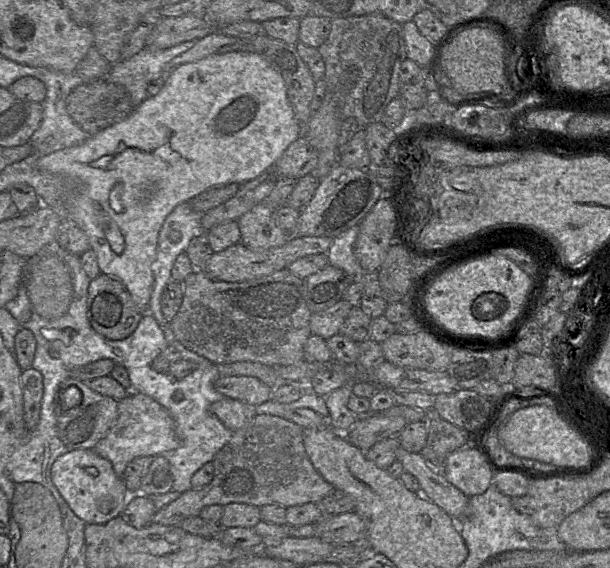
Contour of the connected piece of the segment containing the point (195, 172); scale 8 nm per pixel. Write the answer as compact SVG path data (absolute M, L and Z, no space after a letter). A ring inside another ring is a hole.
M230 51L212 54L193 63L185 63L165 75L165 84L160 92L147 98L135 108L134 112L81 144L65 148L36 160L39 170L61 176L72 183L73 192L67 207L67 217L75 221L87 234L92 249L97 257L102 274L119 279L130 293L134 303L144 313L148 313L148 305L154 286L152 264L156 259L158 236L166 217L180 203L189 202L200 193L215 186L230 183L243 184L270 170L288 146L302 135L302 127L296 119L288 100L286 85L282 76L259 54L248 51Z

